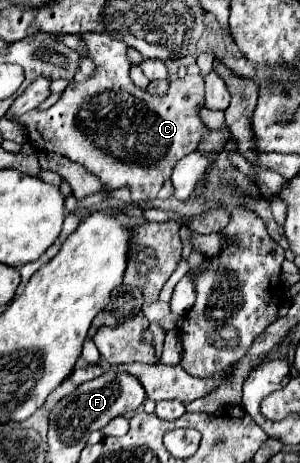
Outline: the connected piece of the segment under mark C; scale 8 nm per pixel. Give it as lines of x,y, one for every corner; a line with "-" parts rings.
106,34
81,35
88,57
96,64
96,74
82,84
70,84
60,100
48,110
32,110
16,118
28,132
30,144
40,152
56,152
68,160
82,164
88,172
96,174
106,186
122,188
126,186
136,204
154,200
162,184
170,178
176,162
194,152
202,138
206,136
206,126
202,124
198,110
204,106
204,80
202,76
186,76
184,80
172,80
168,96
150,96
148,92
134,86
130,80
130,62
126,58
128,46

